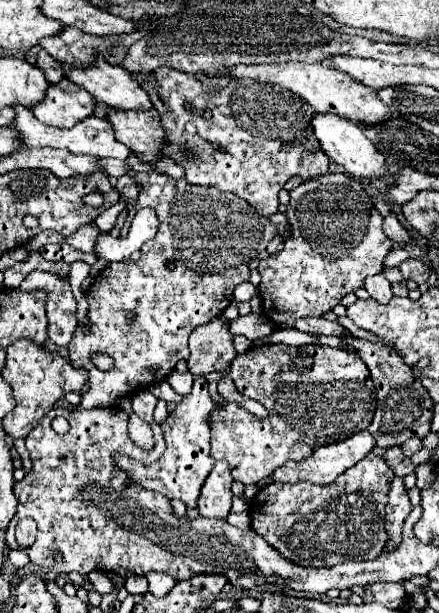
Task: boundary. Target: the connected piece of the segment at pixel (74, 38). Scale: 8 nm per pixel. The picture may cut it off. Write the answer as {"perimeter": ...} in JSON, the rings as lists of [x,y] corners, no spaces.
{"perimeter":[[[144,21],[144,31],[136,31],[136,35],[112,35],[112,37],[92,37],[92,35],[84,35],[78,27],[66,27],[60,35],[54,35],[54,37],[48,37],[48,39],[42,39],[36,47],[32,47],[24,59],[32,65],[36,65],[38,61],[38,51],[44,49],[48,51],[48,55],[52,55],[56,61],[60,63],[66,63],[66,65],[72,65],[76,69],[88,69],[96,63],[96,59],[104,59],[106,63],[112,63],[112,65],[120,65],[122,59],[126,53],[122,53],[122,49],[128,49],[134,41],[138,41],[144,33],[150,31],[150,21]]]}

